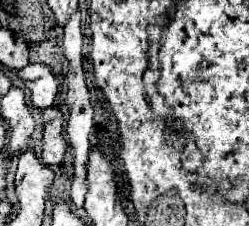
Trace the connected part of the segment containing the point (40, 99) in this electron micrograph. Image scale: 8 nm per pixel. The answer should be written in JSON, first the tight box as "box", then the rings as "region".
{"box":[17,65,59,109],"region":[[[27,65],[23,69],[17,71],[17,77],[27,83],[27,89],[31,91],[31,105],[37,109],[45,109],[51,107],[57,91],[59,91],[59,83],[53,77],[51,69],[45,65]]]}

